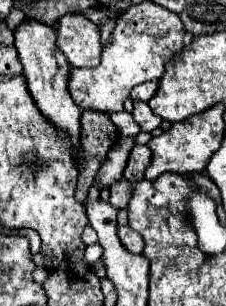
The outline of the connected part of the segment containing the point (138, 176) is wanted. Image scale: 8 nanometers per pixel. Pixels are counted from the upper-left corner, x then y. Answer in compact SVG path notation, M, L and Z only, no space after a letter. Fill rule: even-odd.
M134 146L134 150L130 152L130 158L128 158L128 166L124 170L124 178L128 182L142 180L146 168L150 166L150 160L152 160L152 152L148 146Z

